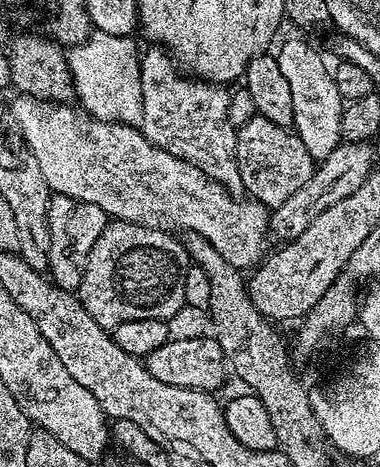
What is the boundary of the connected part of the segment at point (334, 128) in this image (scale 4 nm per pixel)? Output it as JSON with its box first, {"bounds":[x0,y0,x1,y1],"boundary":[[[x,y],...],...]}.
{"bounds":[276,38,344,160],"boundary":[[[302,38],[288,39],[279,50],[276,50],[276,57],[280,64],[280,72],[284,72],[284,80],[288,80],[288,88],[292,88],[294,108],[292,129],[313,158],[325,160],[344,141],[342,137],[344,100],[340,96],[340,88],[336,88],[334,83],[331,67],[329,65],[326,67],[326,62],[318,55],[317,48],[309,46]]]}

